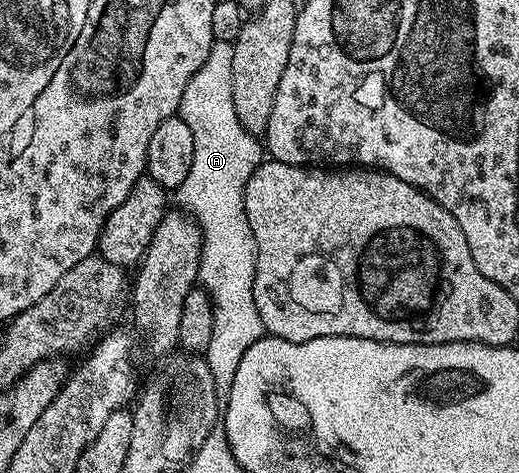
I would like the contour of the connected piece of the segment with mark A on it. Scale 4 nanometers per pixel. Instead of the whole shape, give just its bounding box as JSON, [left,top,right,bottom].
[174,42,266,389]

